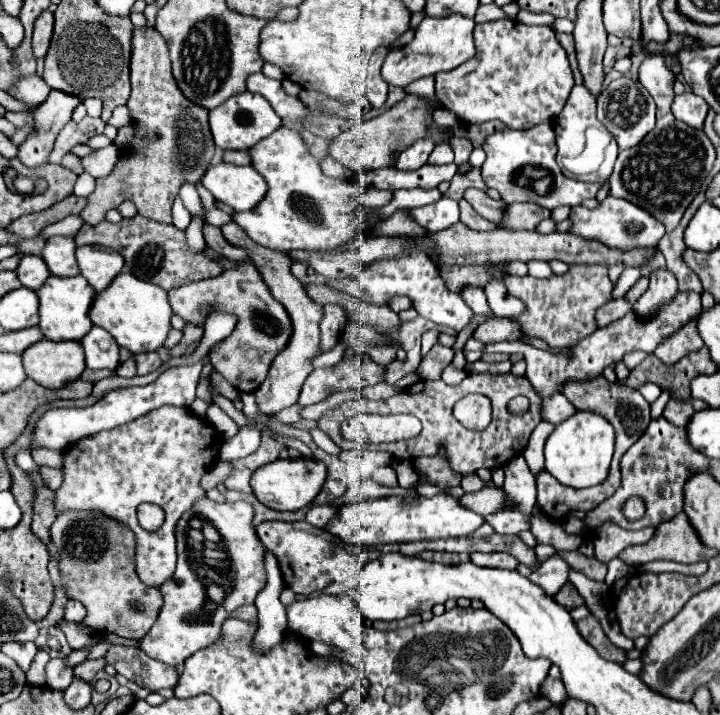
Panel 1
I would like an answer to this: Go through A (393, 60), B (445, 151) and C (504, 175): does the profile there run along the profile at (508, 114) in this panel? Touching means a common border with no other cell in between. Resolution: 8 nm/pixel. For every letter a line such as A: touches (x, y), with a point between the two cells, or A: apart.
A: touches (464, 61)
B: apart
C: touches (526, 128)

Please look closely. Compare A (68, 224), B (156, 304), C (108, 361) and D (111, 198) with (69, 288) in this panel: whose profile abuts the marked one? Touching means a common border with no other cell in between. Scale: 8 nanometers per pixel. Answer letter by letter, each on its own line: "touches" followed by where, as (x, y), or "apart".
A: apart
B: touches (89, 310)
C: touches (86, 333)
D: apart

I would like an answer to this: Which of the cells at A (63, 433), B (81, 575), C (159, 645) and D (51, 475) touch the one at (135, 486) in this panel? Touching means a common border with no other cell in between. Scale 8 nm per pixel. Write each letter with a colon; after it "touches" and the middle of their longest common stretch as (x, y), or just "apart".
A: touches (128, 421)
B: touches (101, 511)
C: touches (175, 540)
D: touches (61, 479)

